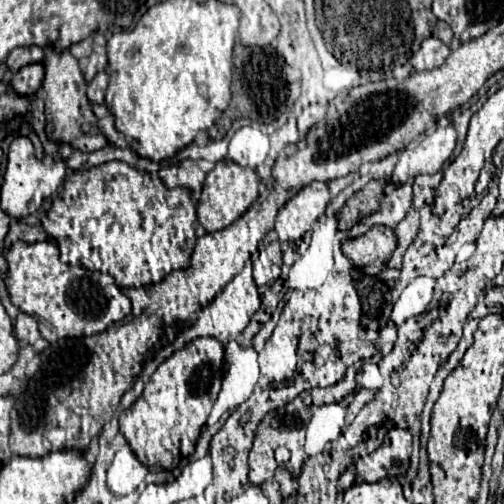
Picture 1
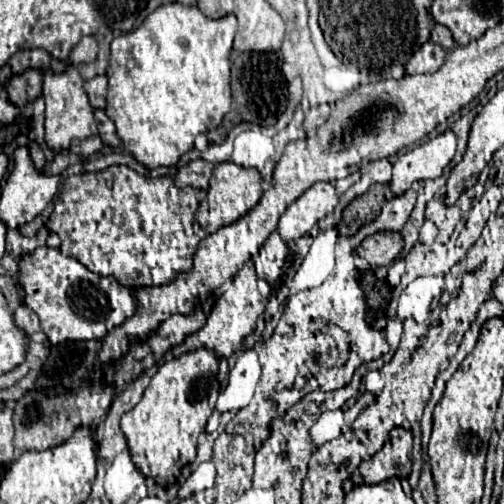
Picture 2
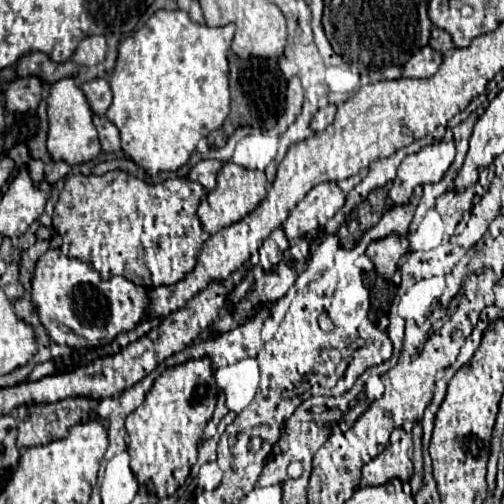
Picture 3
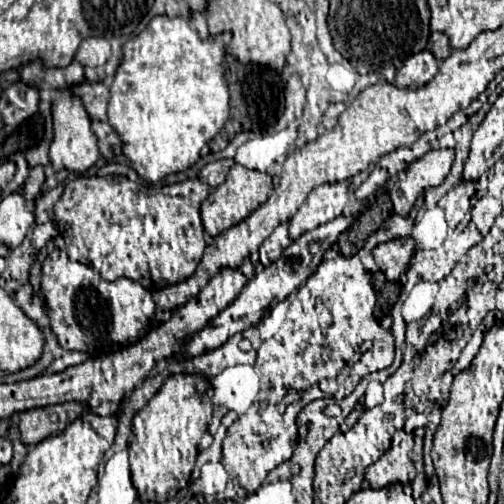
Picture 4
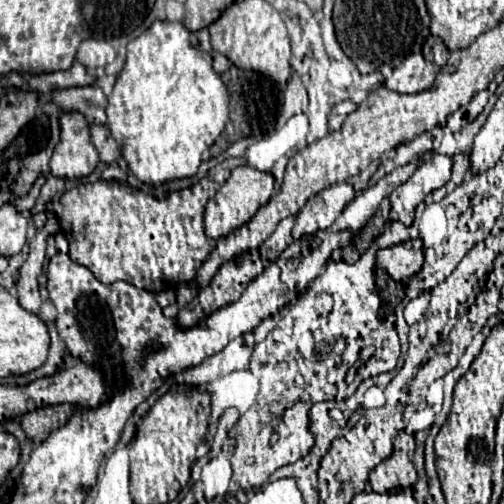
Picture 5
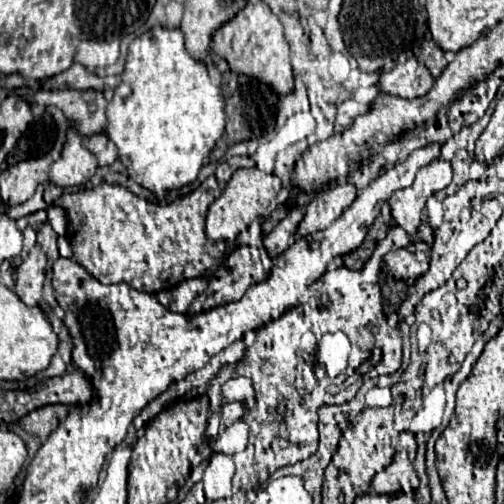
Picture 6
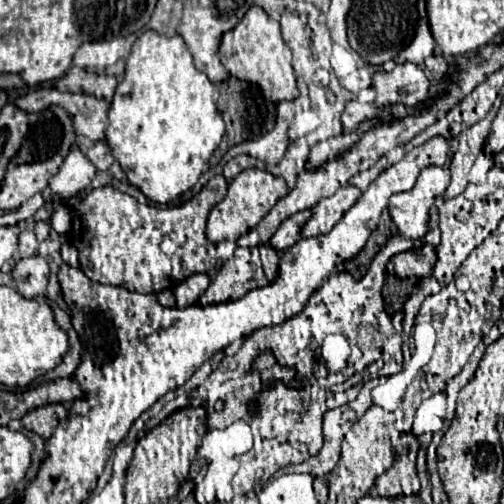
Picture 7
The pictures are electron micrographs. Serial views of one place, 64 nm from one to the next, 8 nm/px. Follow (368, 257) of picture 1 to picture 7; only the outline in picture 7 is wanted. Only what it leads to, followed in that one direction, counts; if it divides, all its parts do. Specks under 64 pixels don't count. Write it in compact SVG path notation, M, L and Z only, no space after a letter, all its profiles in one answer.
M424 244L422 248L412 248L408 252L396 254L392 258L394 272L400 278L424 278L432 274L432 268L436 264L436 248L432 244Z

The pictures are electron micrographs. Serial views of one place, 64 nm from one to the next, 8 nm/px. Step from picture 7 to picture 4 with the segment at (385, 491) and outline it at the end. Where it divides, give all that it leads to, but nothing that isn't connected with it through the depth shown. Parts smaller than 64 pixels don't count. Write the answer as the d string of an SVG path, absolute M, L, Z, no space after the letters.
M403 429L397 430L392 437L390 450L366 470L366 480L370 488L386 488L388 484L409 484L416 476L414 463L408 456L408 450L414 447L413 434Z

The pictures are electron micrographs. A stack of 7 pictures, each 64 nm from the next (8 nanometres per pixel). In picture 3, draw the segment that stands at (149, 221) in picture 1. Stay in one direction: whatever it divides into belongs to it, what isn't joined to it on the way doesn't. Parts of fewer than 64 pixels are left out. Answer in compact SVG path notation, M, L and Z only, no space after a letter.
M114 170L102 176L74 174L66 180L60 198L54 206L52 228L62 236L62 250L68 258L78 258L92 266L104 280L124 276L144 288L158 288L180 282L196 266L204 244L202 224L198 220L198 206L206 190L188 178L170 178L160 184L146 184L126 172Z

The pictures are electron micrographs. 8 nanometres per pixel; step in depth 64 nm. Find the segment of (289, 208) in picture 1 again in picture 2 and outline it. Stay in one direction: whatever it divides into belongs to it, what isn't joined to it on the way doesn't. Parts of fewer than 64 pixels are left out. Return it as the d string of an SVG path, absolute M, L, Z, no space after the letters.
M318 182L308 188L288 210L282 214L278 234L284 242L294 242L308 234L320 220L324 220L336 208L340 196L330 182Z

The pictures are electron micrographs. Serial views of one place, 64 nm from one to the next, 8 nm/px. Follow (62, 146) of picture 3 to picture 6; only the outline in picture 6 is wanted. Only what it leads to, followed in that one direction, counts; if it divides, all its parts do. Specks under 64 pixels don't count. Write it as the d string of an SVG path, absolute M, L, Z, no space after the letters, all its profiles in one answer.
M70 128L62 156L50 168L50 182L60 188L82 186L96 174L96 168L96 158L86 148L82 148L80 136L74 128Z

